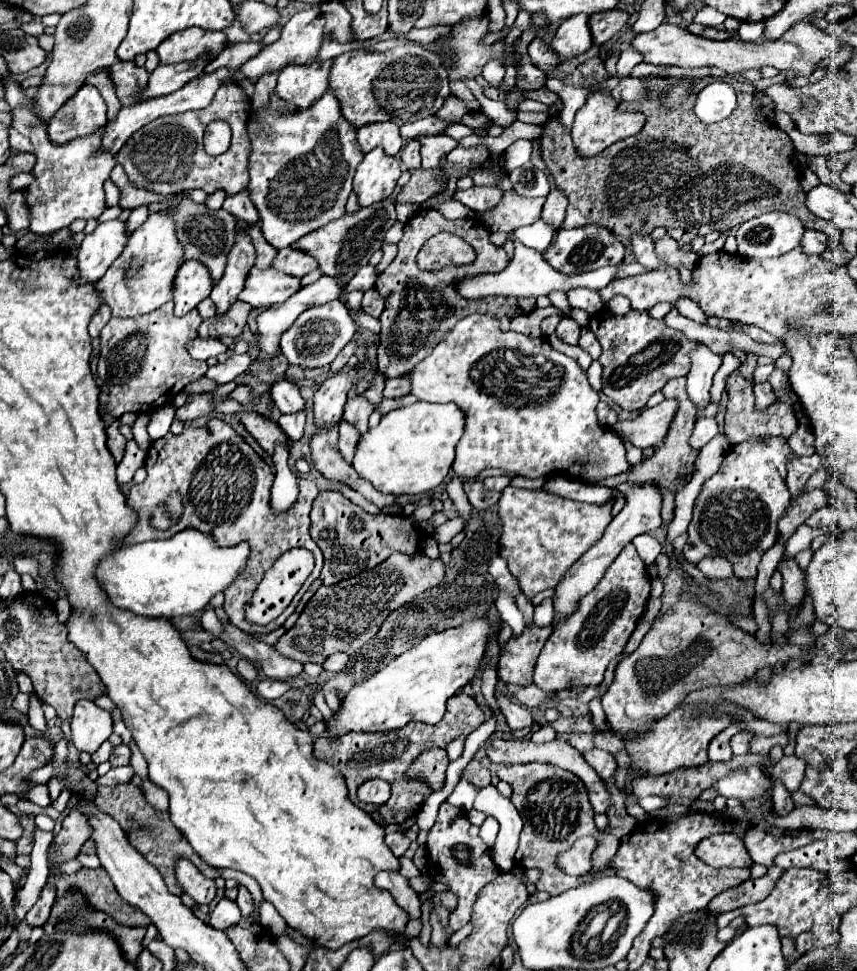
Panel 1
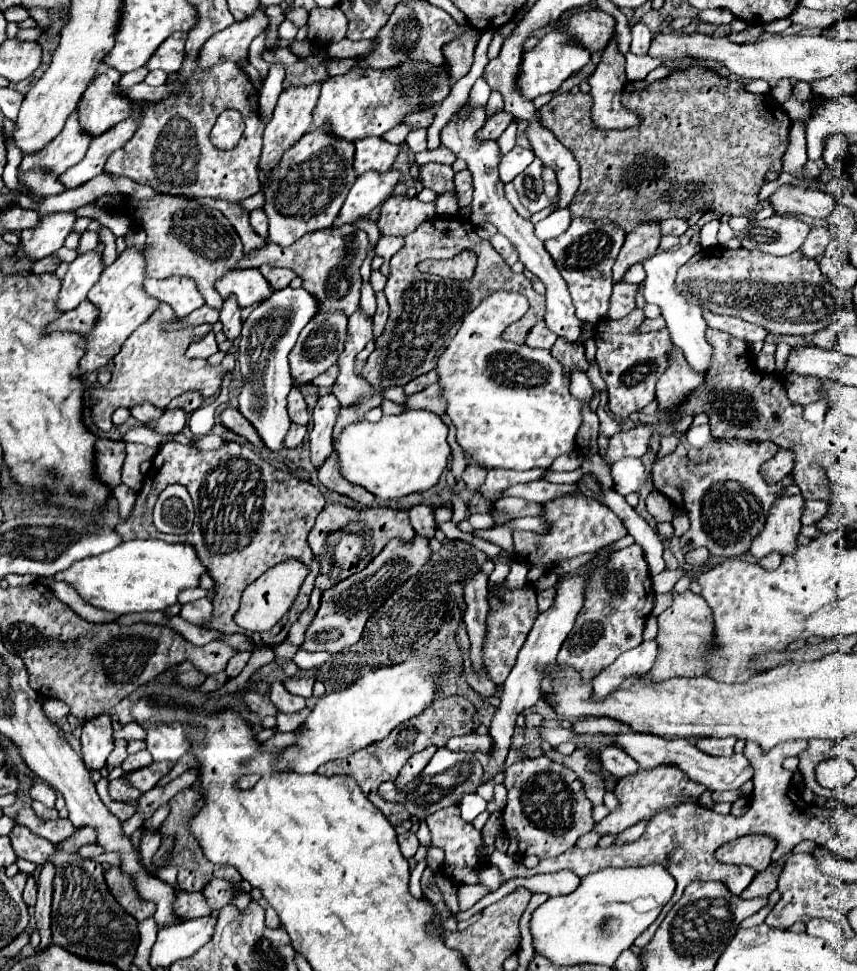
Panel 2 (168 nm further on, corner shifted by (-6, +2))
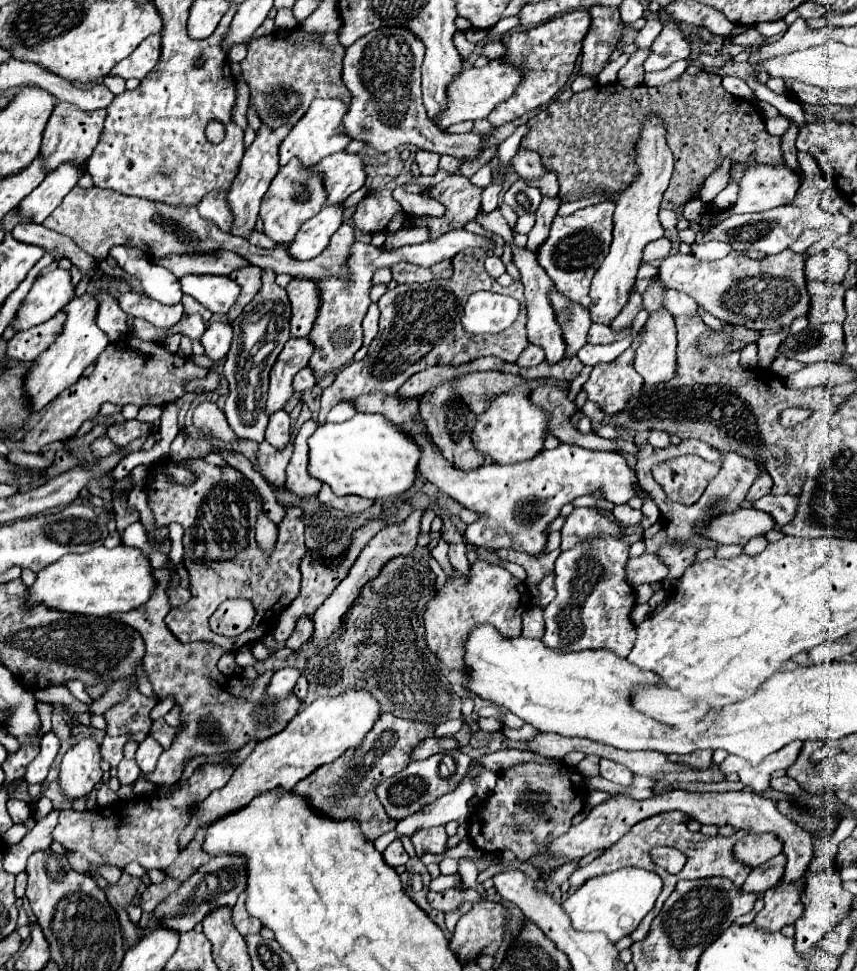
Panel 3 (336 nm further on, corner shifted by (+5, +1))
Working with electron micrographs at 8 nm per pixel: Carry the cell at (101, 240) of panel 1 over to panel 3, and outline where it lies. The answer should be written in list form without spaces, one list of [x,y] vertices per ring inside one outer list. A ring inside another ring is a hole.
[[[56,269],[46,275],[40,275],[24,301],[20,303],[10,325],[16,331],[30,329],[34,325],[46,323],[52,319],[68,301],[74,297],[74,287],[70,283],[70,271]]]

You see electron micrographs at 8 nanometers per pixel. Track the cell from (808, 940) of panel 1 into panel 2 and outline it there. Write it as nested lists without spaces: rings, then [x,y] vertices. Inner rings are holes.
[[[811,920],[807,922],[807,930],[809,936],[817,936],[823,940],[841,940],[841,930],[837,924],[829,922],[829,920]]]

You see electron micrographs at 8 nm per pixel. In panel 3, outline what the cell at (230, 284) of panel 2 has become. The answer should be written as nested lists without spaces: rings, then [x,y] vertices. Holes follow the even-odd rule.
[[[184,275],[178,281],[186,295],[200,301],[212,313],[228,313],[240,295],[240,287],[222,275]]]

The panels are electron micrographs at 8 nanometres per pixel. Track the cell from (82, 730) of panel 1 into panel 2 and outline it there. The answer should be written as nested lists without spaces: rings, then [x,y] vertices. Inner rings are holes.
[[[101,718],[87,720],[81,728],[81,748],[83,748],[83,762],[89,770],[101,770],[107,762],[107,756],[113,750],[113,726],[109,720],[101,722]]]

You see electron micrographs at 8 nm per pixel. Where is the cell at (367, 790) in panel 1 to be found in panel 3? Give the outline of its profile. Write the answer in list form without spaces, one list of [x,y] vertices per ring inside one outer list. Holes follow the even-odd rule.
[[[458,749],[436,753],[436,755],[432,755],[424,761],[412,761],[400,773],[388,777],[388,781],[382,781],[376,787],[376,795],[378,795],[380,803],[384,805],[388,817],[400,821],[400,819],[420,811],[428,803],[436,801],[438,797],[442,797],[446,793],[452,793],[452,789],[456,789],[456,785],[460,785],[460,781],[468,773],[470,763],[472,763],[472,759],[468,755],[464,755],[462,751],[458,751]]]

